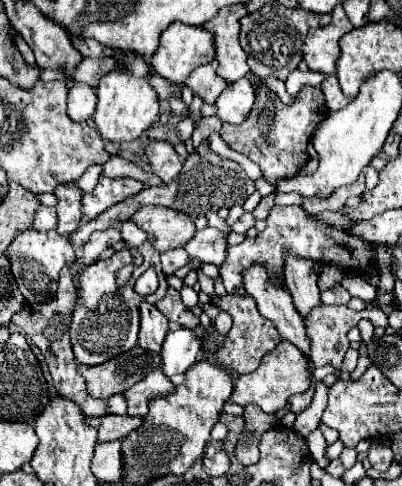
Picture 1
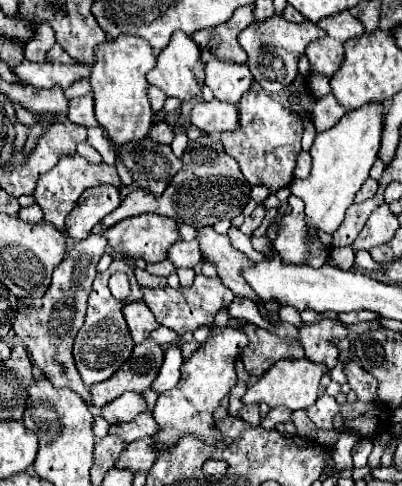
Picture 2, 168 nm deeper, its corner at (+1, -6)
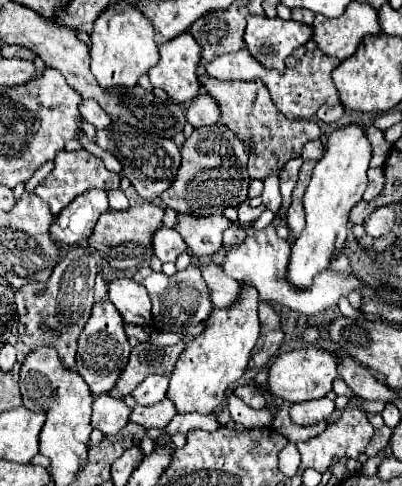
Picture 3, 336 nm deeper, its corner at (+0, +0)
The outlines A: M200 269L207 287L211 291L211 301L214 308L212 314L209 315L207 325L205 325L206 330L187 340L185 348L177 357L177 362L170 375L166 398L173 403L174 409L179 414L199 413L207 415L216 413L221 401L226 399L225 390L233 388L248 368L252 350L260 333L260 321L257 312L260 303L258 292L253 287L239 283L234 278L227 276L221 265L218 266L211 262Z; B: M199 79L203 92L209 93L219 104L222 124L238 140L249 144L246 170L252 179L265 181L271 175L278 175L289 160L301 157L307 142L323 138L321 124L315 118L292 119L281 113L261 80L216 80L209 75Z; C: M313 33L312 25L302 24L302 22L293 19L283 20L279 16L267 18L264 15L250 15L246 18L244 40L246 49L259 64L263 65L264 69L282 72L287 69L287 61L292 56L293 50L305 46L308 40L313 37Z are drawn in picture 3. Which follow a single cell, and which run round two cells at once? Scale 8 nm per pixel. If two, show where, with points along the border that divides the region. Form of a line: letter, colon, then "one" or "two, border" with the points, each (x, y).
A: two, border (243, 284), (238, 298), (229, 307), (214, 307)
B: one
C: one

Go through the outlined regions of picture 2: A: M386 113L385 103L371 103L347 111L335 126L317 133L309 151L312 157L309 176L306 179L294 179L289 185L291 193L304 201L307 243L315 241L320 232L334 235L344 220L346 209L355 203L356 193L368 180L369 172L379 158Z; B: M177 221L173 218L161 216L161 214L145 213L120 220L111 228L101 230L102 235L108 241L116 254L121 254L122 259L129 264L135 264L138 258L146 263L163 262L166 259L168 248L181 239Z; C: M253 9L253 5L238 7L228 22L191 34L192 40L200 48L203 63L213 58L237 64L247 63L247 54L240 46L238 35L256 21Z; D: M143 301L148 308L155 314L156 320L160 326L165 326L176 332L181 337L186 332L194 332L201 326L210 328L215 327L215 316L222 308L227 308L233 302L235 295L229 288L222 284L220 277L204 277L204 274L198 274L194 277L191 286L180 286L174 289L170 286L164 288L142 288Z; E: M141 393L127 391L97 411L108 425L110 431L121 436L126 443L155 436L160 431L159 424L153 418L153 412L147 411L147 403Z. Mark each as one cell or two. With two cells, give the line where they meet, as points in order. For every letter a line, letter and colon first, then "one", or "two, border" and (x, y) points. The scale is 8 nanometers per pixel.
A: one
B: one
C: one
D: one
E: two, border (146, 411), (140, 412), (129, 421), (111, 426)

